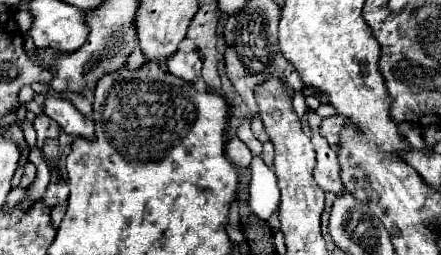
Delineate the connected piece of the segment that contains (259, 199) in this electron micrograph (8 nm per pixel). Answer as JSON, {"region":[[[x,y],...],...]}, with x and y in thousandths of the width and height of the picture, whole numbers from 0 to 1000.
{"region":[[[571,616],[567,671],[571,671],[571,710],[567,710],[562,812],[580,851],[608,859],[617,835],[630,827],[630,796],[635,796],[626,686],[590,616]]]}

